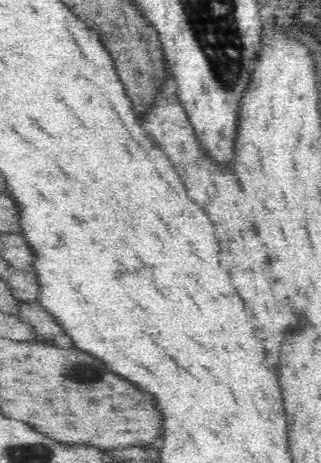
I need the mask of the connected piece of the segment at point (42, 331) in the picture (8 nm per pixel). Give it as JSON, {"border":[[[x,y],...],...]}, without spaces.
{"border":[[[36,299],[30,301],[18,300],[16,315],[30,324],[34,336],[39,339],[50,341],[50,337],[63,334],[62,328],[56,324],[56,321],[52,319],[48,312],[44,311],[40,302]]]}

